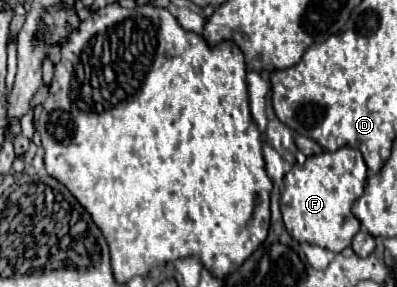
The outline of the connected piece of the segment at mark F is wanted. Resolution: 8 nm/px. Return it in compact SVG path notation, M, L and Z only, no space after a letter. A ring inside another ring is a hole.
M340 147L330 153L312 155L302 165L295 164L284 177L280 211L288 233L298 243L310 243L332 253L350 247L352 237L360 229L360 221L352 215L352 203L362 195L368 169L362 155L352 147Z

